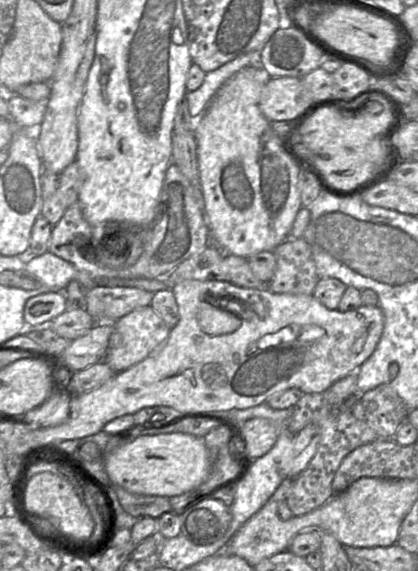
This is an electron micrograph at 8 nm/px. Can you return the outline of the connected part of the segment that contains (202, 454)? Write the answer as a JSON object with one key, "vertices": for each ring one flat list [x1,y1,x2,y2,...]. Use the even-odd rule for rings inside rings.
{"vertices":[[186,433,143,435,105,455,105,470,114,486,132,494,174,497,197,488,210,471,204,438]]}

